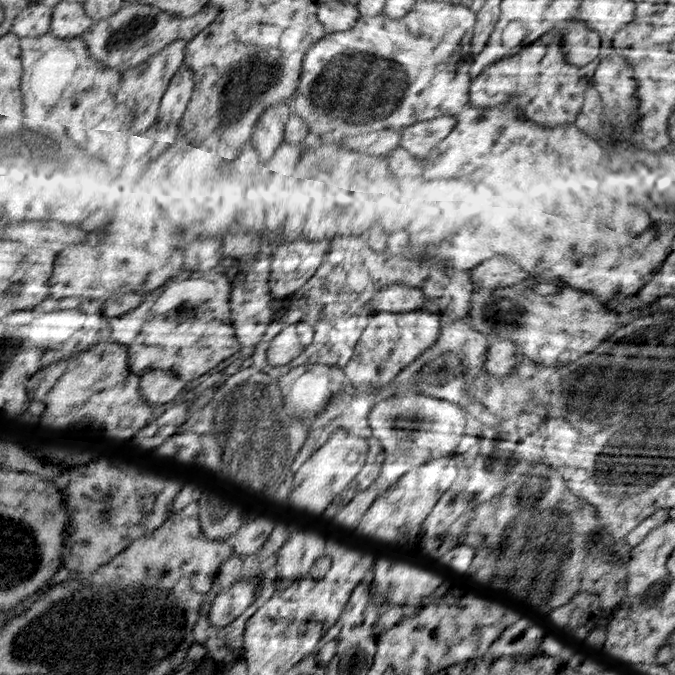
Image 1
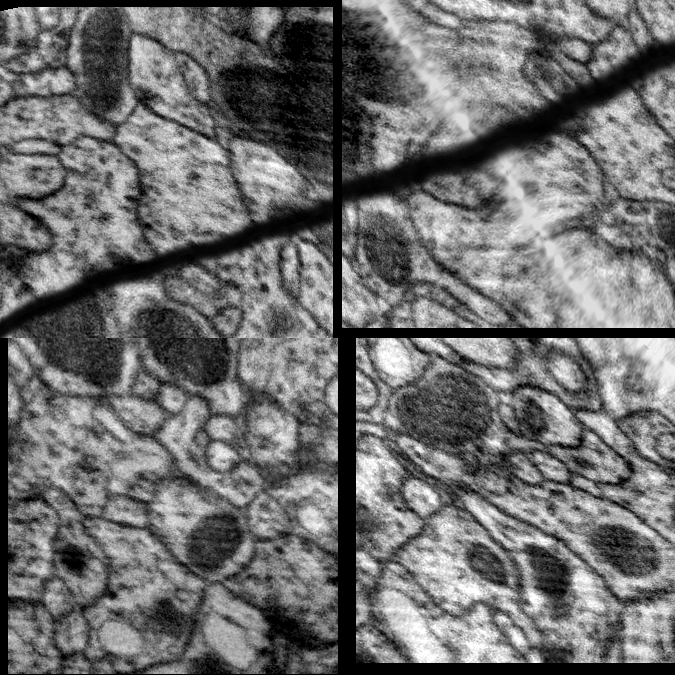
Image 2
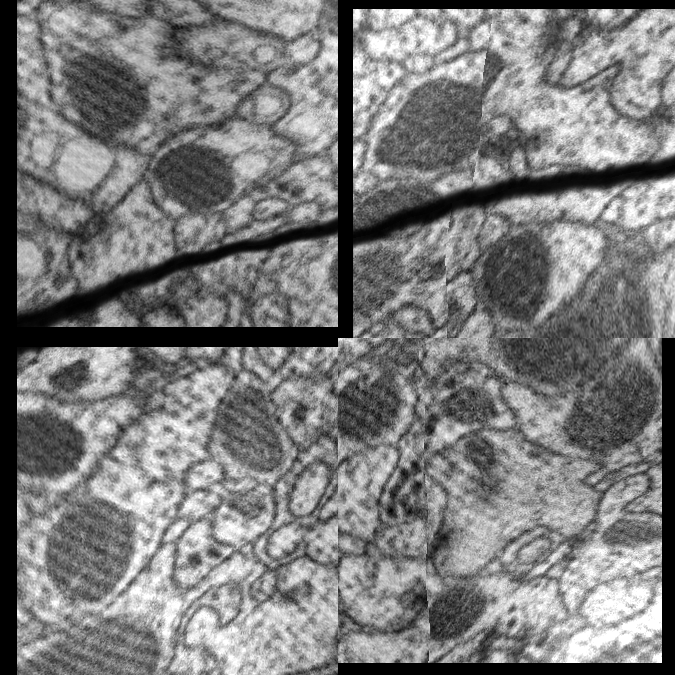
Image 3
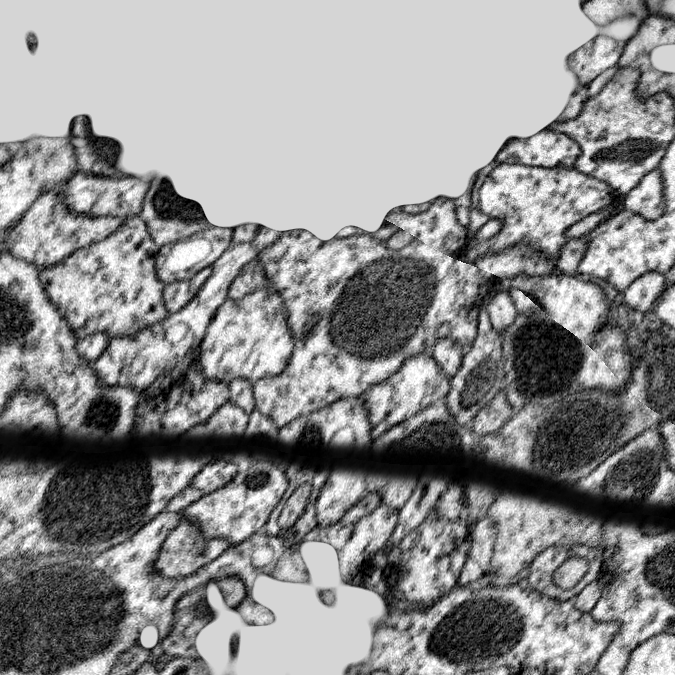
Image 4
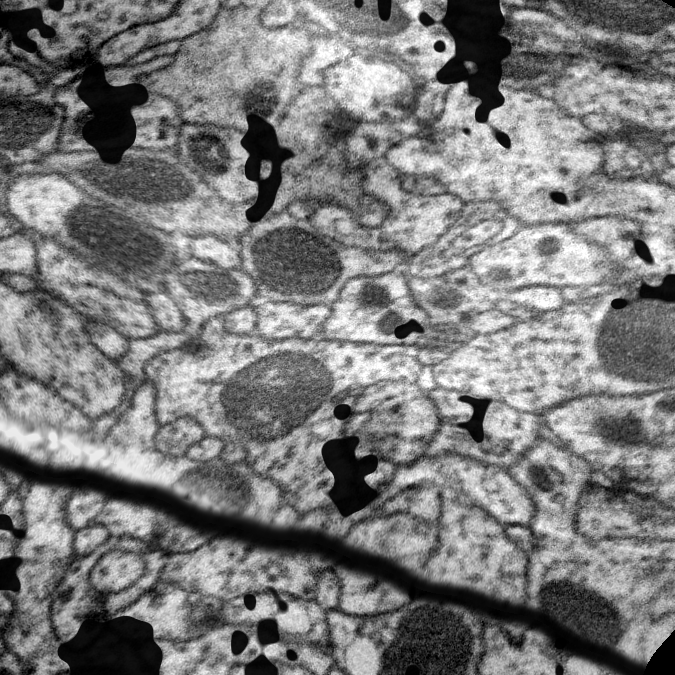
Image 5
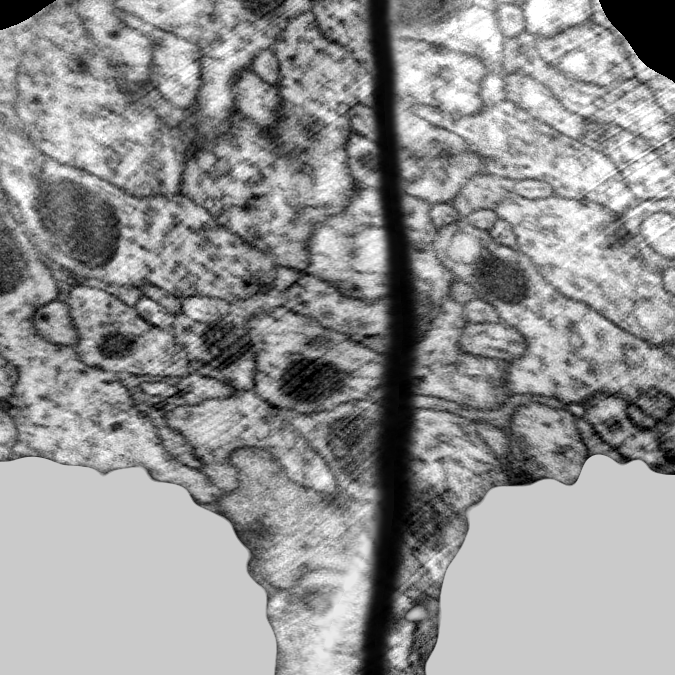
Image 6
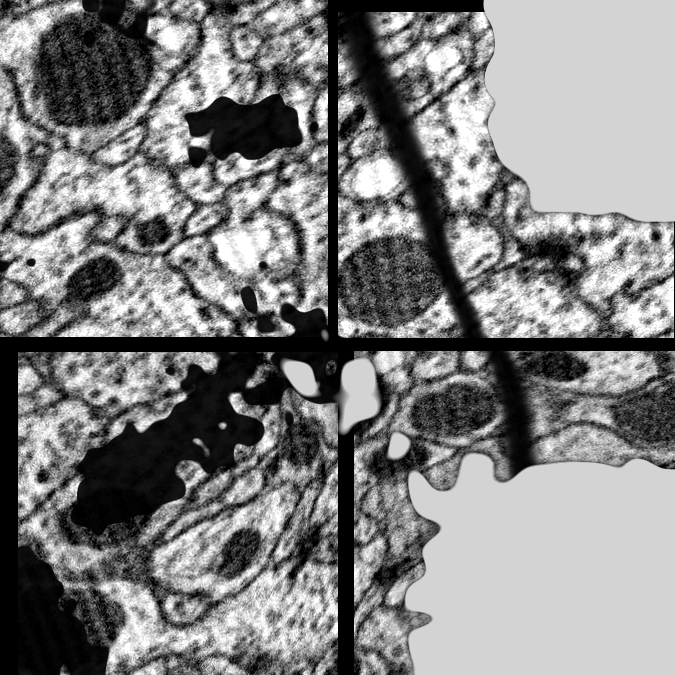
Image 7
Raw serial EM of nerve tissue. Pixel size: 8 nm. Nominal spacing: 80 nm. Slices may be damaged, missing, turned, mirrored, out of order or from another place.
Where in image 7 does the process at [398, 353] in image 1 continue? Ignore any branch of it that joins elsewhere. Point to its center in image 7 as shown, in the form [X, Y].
[435, 364]

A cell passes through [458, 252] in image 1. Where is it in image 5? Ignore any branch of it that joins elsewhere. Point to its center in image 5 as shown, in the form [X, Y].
[49, 341]

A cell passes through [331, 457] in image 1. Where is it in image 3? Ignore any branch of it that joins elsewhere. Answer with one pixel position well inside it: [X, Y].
[313, 483]

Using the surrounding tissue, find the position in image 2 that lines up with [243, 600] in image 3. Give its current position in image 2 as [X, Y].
[643, 408]

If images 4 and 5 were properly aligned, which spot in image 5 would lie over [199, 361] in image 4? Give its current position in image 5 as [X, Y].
[446, 435]

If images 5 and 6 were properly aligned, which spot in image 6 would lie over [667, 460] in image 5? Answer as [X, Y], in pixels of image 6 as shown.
[81, 89]

